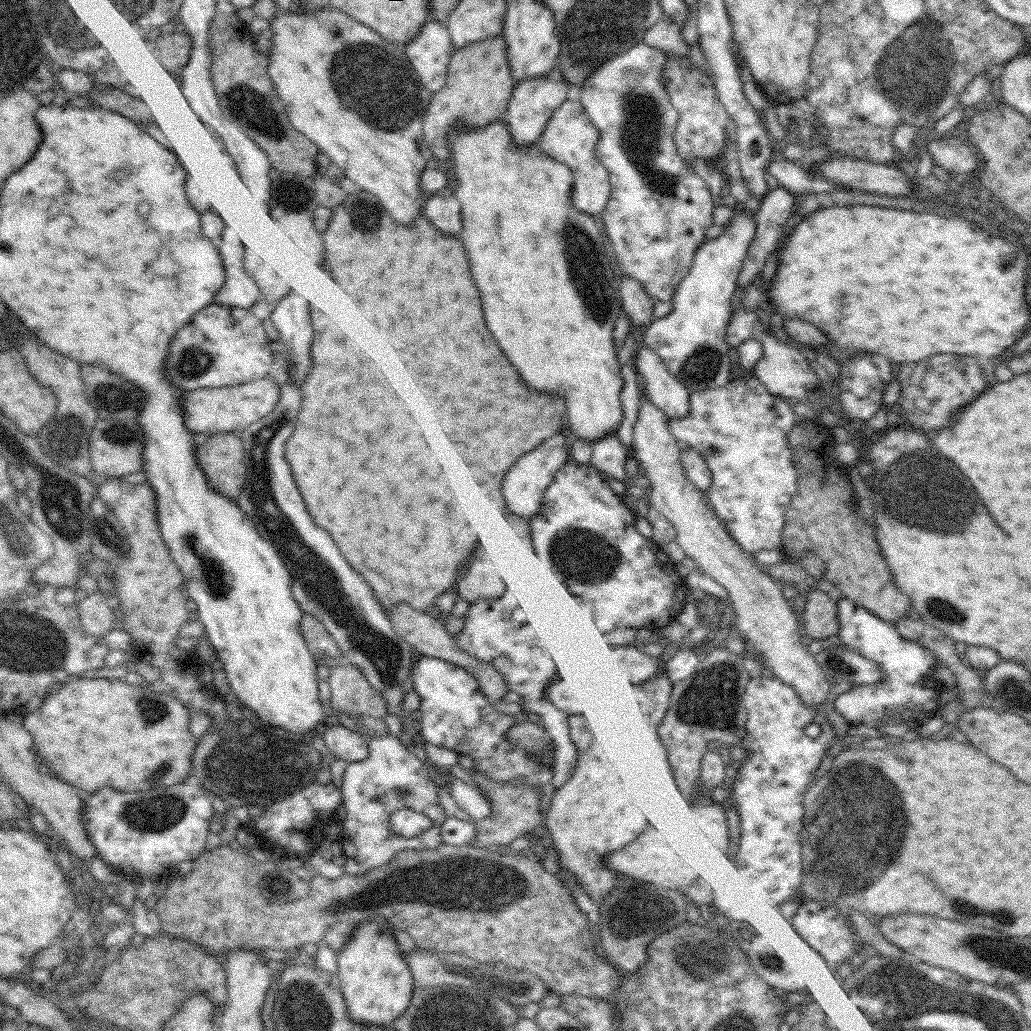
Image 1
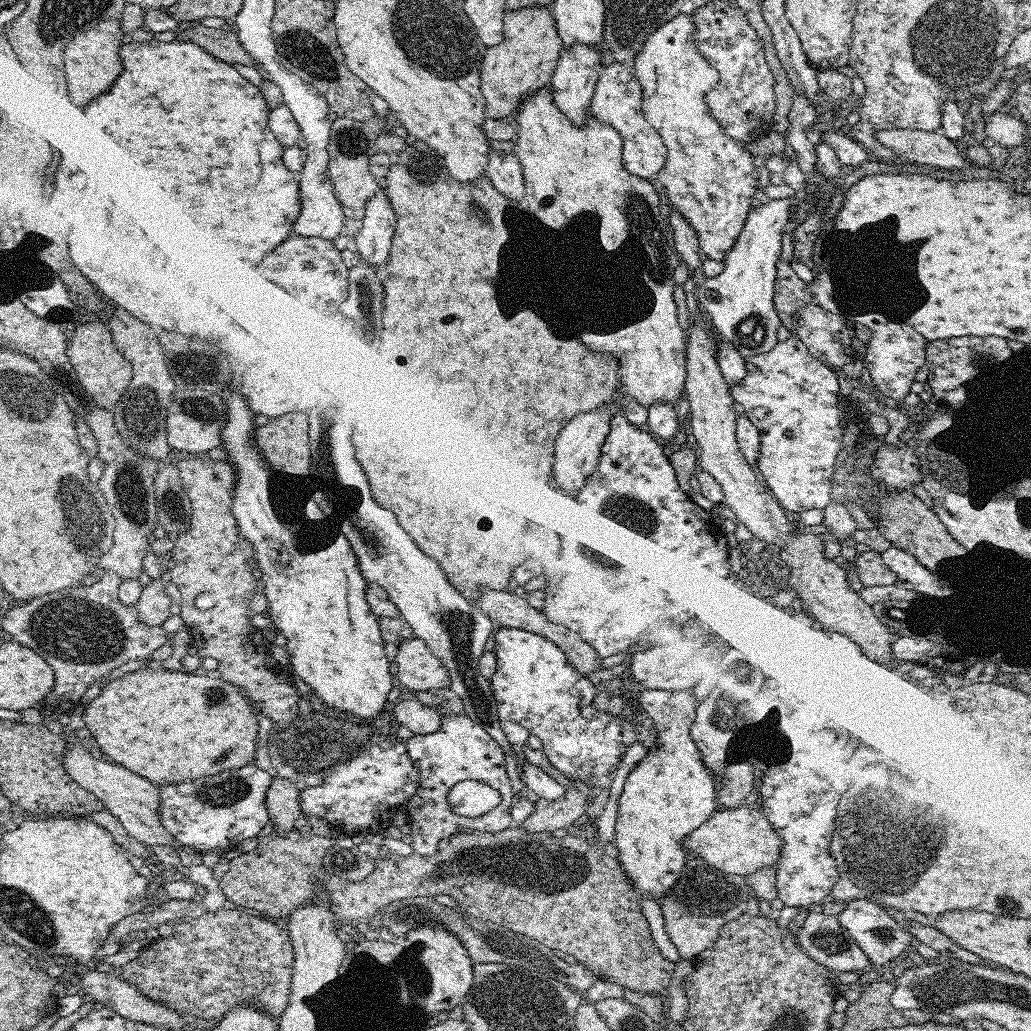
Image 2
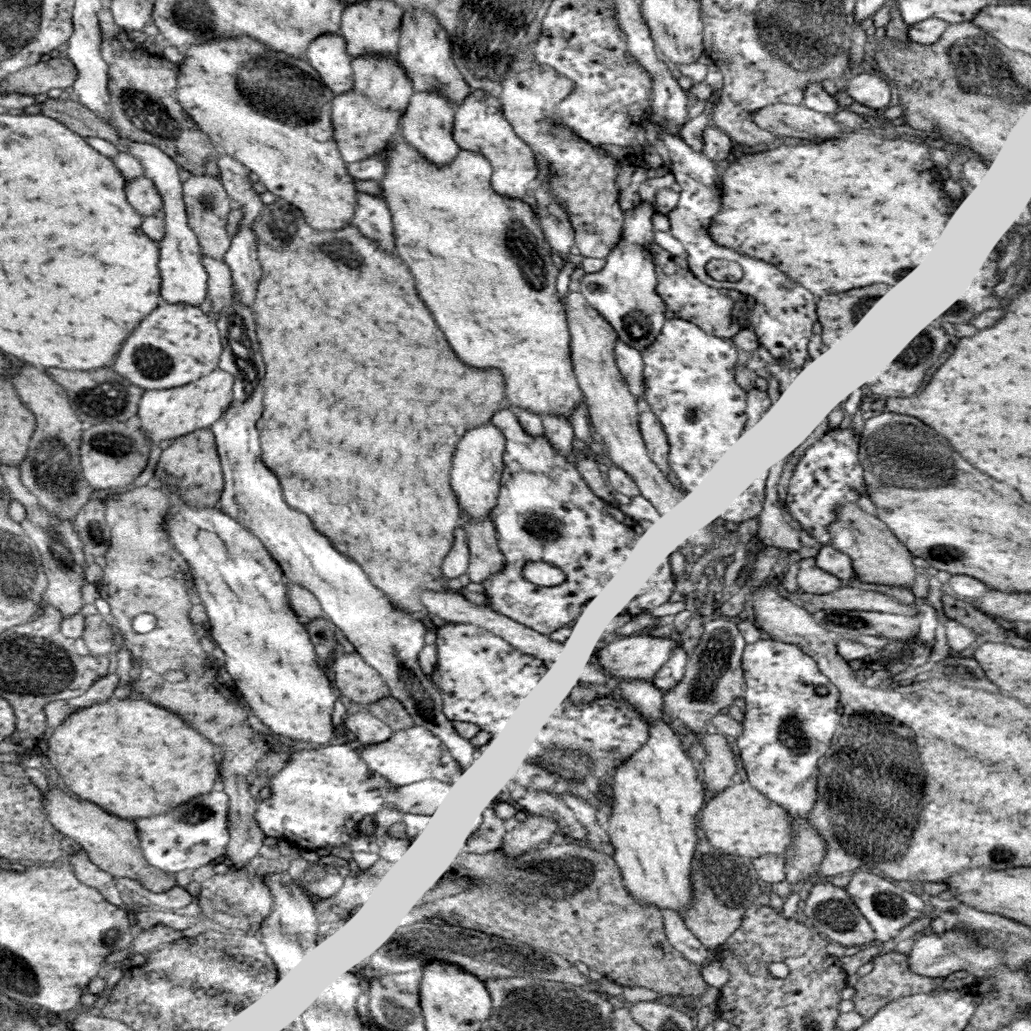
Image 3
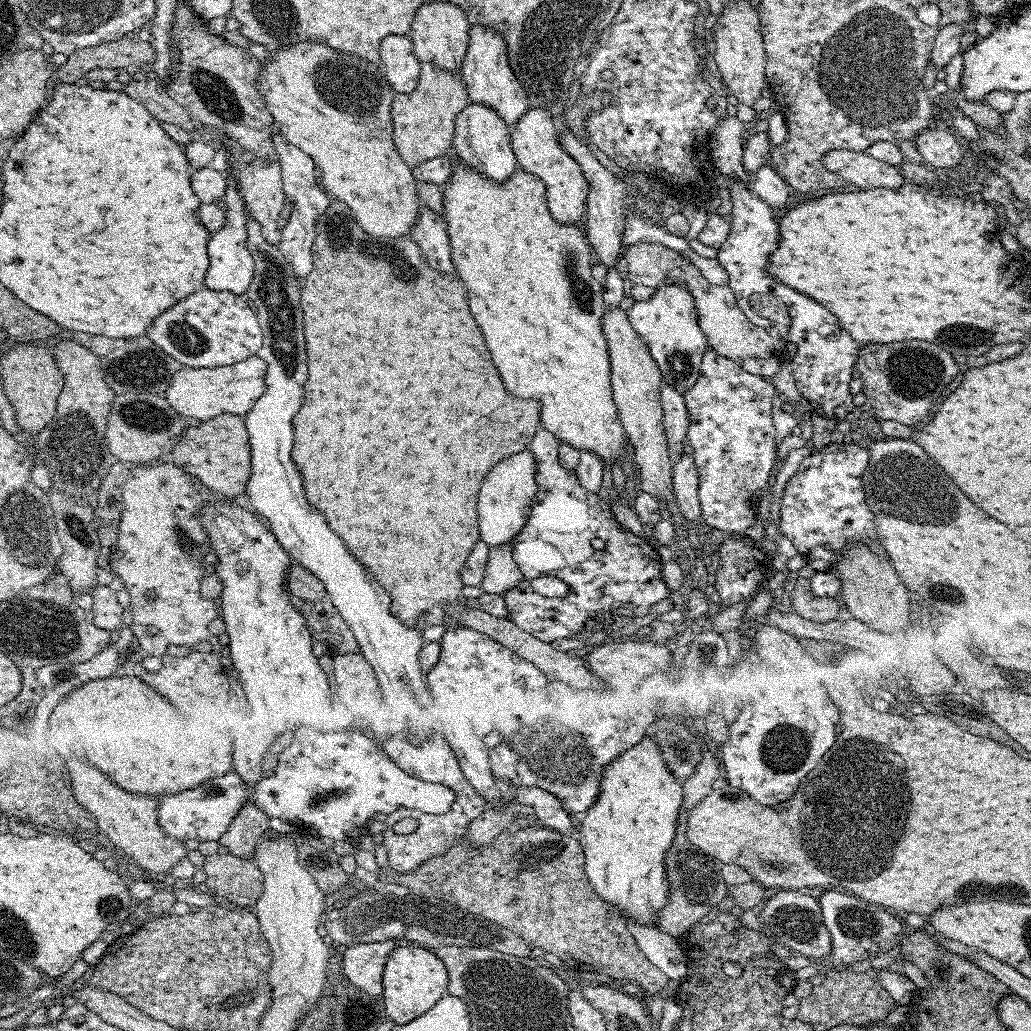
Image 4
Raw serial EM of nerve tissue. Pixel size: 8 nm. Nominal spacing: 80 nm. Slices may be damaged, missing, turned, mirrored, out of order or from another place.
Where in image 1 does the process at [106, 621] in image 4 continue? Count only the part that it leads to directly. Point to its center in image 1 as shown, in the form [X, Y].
[98, 617]

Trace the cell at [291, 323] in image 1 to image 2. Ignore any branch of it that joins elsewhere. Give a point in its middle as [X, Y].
[375, 241]

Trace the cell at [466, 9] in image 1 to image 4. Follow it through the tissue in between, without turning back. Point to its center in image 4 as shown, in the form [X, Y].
[441, 35]

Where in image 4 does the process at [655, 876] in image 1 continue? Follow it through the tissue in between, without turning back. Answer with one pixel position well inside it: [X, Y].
[910, 812]

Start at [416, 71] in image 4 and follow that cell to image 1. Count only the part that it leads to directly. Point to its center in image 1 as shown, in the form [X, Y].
[429, 54]

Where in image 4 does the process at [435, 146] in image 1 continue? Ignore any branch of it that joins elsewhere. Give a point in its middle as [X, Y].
[424, 121]

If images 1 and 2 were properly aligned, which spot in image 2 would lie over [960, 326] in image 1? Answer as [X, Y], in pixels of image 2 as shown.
[987, 308]

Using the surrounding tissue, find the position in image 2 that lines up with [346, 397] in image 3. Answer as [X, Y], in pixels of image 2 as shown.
[466, 364]

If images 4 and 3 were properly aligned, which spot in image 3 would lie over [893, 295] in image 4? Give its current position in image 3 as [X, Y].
[845, 242]

